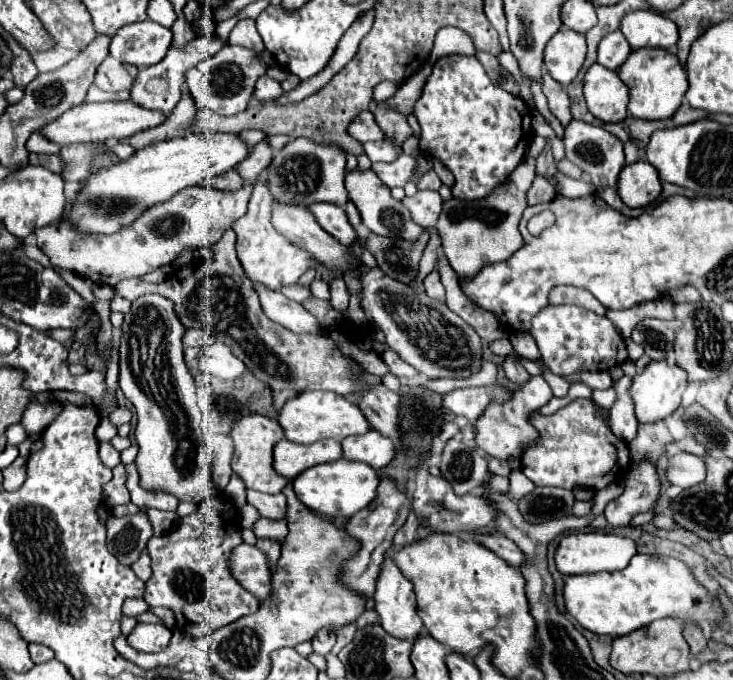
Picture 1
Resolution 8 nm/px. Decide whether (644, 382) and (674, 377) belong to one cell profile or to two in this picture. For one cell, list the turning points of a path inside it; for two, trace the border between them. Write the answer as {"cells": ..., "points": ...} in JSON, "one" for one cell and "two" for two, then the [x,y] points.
{"cells":"one","points":[[659,380]]}

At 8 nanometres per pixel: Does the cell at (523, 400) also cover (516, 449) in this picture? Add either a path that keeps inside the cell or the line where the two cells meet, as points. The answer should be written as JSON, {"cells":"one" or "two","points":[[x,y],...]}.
{"cells":"one","points":[[517,437]]}

